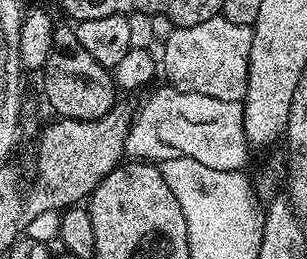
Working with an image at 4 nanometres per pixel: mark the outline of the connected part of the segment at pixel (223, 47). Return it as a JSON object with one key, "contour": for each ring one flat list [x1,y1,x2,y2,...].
{"contour":[[222,17,207,19,198,25,177,27,162,43,162,75,179,91,202,93,202,97,240,103,246,93,251,44,251,27,234,25]]}

